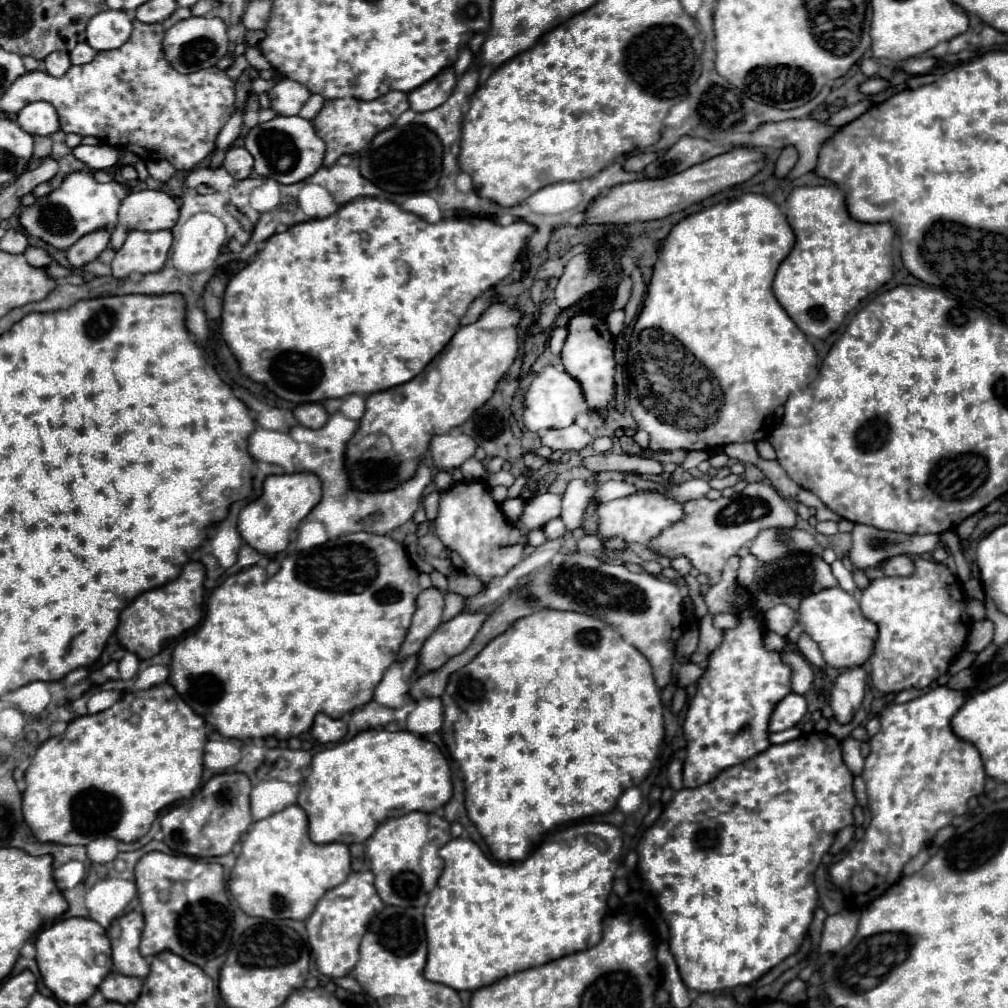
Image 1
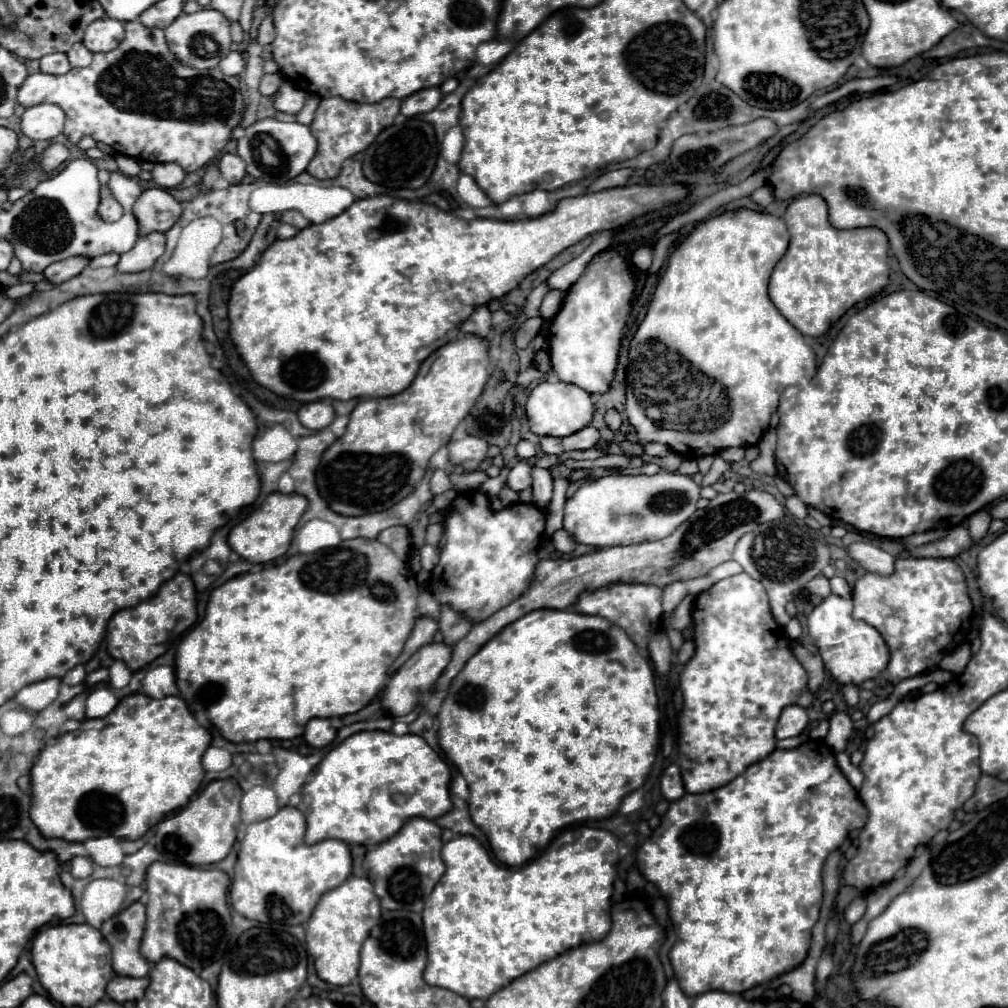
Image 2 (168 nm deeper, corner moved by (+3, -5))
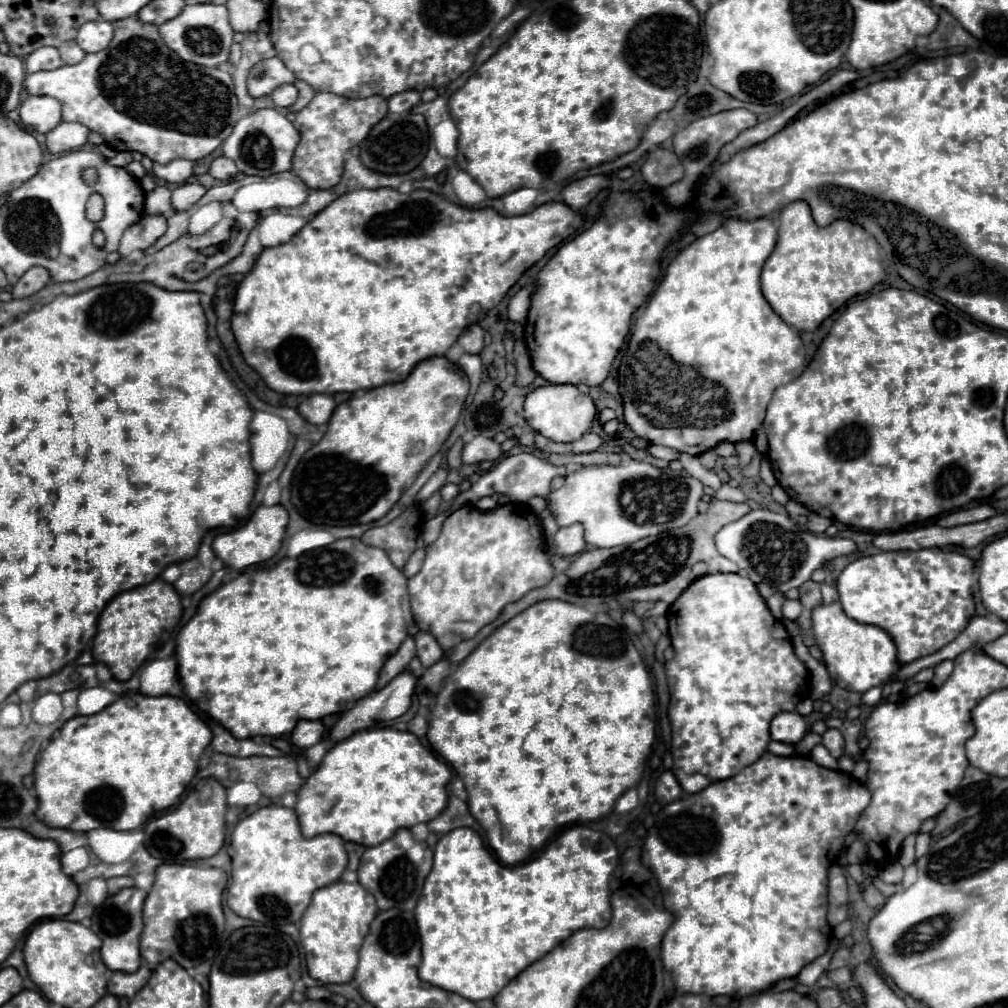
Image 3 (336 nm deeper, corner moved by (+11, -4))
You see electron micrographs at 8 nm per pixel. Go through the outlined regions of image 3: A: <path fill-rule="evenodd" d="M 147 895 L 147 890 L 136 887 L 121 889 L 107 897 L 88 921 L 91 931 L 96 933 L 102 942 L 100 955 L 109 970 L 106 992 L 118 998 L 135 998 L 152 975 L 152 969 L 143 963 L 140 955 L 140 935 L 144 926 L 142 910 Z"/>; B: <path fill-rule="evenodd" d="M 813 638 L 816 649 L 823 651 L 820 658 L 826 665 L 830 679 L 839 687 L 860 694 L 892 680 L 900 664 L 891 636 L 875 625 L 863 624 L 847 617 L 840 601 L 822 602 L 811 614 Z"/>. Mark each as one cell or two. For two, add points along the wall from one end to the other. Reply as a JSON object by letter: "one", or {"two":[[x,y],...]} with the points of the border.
{"A":{"two":[[143,964],[133,972],[117,970],[109,973]]},"B":"one"}

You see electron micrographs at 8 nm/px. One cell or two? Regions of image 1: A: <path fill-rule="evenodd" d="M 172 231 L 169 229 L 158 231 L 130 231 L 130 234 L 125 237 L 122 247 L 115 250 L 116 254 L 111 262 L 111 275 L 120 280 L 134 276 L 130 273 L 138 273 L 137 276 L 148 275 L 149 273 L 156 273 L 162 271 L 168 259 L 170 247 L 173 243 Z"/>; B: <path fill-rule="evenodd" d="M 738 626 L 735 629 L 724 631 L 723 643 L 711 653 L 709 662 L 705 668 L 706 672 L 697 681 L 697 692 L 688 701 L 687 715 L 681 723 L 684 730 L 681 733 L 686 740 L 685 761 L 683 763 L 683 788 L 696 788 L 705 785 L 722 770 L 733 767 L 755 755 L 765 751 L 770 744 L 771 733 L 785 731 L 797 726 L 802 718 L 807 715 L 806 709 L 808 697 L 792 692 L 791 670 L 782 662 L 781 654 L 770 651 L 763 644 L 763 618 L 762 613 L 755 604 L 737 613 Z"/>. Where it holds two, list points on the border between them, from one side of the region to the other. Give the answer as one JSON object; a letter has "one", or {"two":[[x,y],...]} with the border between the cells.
{"A":"one","B":{"two":[[791,692],[788,692],[773,707],[767,723],[767,730],[770,733]]}}

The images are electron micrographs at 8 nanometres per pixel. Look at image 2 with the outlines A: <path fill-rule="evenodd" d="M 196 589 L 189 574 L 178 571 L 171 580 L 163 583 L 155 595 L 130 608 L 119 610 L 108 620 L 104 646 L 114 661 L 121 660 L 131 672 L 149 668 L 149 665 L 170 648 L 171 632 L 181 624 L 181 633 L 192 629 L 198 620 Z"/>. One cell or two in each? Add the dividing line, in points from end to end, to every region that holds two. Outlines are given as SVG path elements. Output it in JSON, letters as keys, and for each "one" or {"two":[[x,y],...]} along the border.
{"A":"one"}

